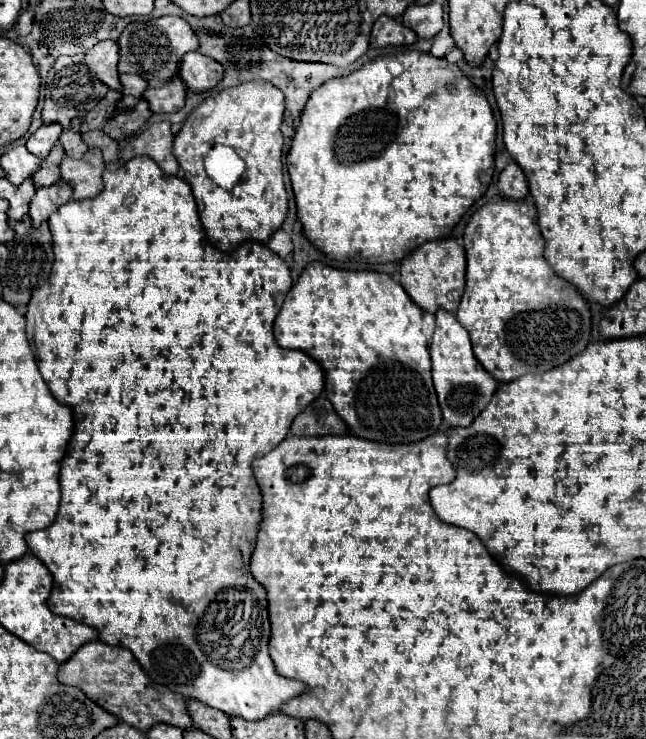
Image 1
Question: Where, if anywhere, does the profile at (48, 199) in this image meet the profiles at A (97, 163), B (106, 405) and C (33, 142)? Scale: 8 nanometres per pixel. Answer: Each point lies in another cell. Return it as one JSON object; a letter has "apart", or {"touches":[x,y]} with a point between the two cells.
{"A":{"touches":[69,185]},"B":{"touches":[58,208]},"C":"apart"}

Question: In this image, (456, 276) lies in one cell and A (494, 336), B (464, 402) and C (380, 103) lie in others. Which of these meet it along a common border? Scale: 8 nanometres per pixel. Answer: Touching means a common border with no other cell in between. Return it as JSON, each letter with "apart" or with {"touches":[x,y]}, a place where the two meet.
{"A":{"touches":[465,279]},"B":{"touches":[445,310]},"C":{"touches":[422,243]}}

